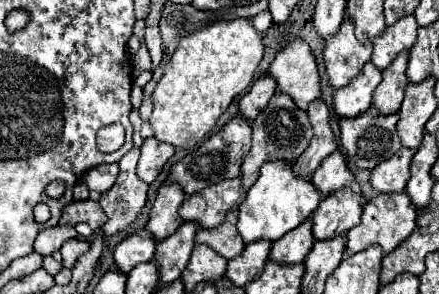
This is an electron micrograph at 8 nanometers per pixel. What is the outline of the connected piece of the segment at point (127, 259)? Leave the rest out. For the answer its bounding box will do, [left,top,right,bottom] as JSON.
[113,228,155,274]

